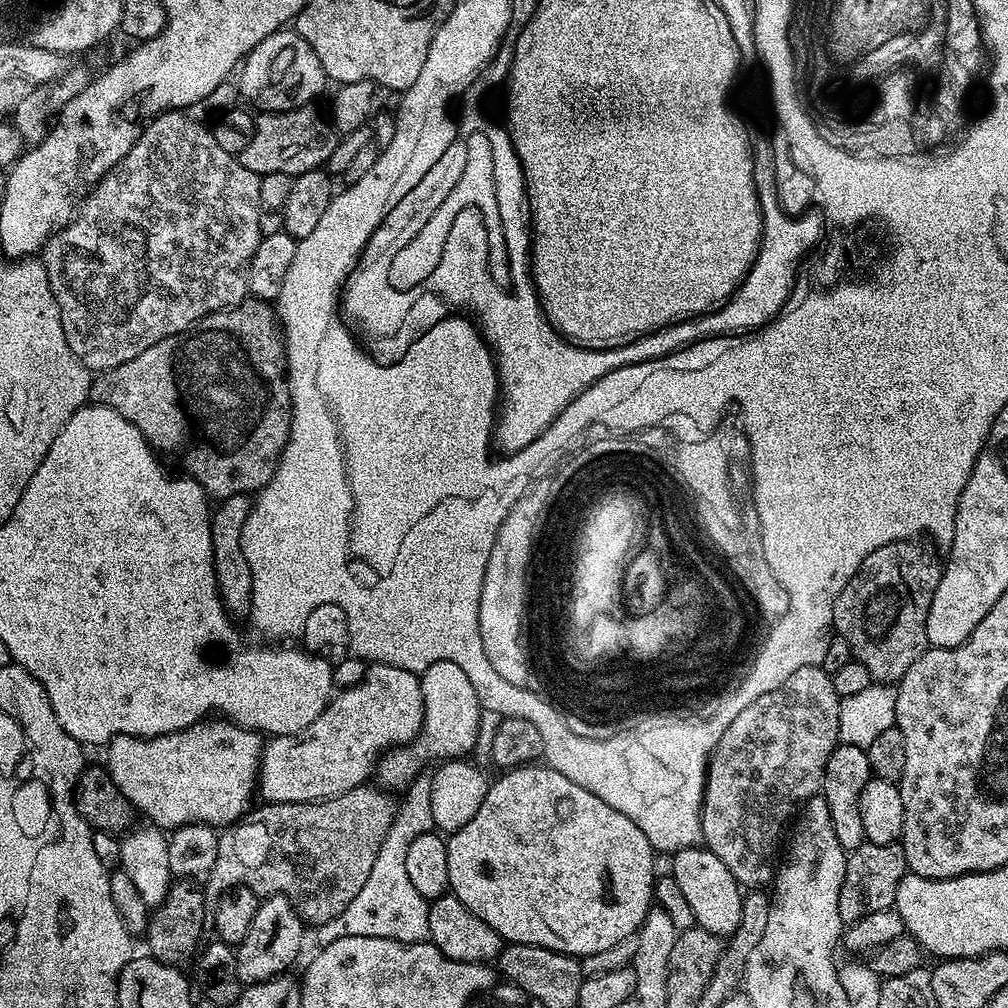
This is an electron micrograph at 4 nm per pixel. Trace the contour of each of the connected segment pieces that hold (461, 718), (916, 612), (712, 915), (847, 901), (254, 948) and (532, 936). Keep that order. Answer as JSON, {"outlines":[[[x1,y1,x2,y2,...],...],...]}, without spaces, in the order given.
{"outlines":[[[434,662,420,676,422,686,422,702,424,703,424,724,420,728,420,735,415,736,410,744,399,748,390,748,380,757,378,765,379,783,388,790,407,789,412,779,422,771,427,760,435,762,451,761,453,758,464,758,476,747,476,739,480,733,480,713,482,711,478,702,478,694,474,694,474,685,470,678,462,671,462,666,454,666,454,662]],[[919,539,895,540,890,546,882,546,874,550,862,562,862,566,846,582,842,594,838,594,838,602,834,602,834,618,832,626,837,636,844,636,852,651,852,659,862,662,866,670,870,670,873,681,881,685,898,682,918,662,918,658,930,647,926,638,926,618,930,614,930,602,934,598,934,590,938,590,942,560,935,556,927,543,919,544]],[[706,846,683,848,671,857,670,874,674,882,678,882,682,894,686,894,686,902,690,902,690,910,694,910,699,927,710,930,710,934,727,938,734,930,738,930,738,922,742,918,742,885,726,870,722,858,711,852]],[[864,843,852,852,847,853,846,874,842,882,842,890,838,894,838,914,841,925,847,926,858,922,858,918,866,918,866,914,874,914,878,910,893,907,898,894,898,882,908,872,908,863,903,847,895,844]],[[285,896,261,899,258,914,254,914,254,923,251,924,250,931,236,948,236,969,240,982,247,986,287,973,291,969,288,967,300,956,300,947,304,944,304,931,304,921]],[[547,766,513,768,500,774,496,781,493,779,489,783,488,793,482,801,482,806,478,808,478,812,464,826,451,833,447,837,447,842,448,887,451,895,458,897,462,906,466,906,466,910,478,914,478,918,482,918,486,926,498,930,500,937,510,944,542,946,546,950,565,952,567,956,577,958,599,954,601,950,607,950,609,946,622,942,622,938,636,935,649,908,654,904,654,885,658,875,655,860,657,857,654,855,646,834,642,834,642,830,638,830,638,826,634,826,634,822,630,822,626,814,618,814,614,806,606,806,602,798,594,798,590,790,570,782,570,778,558,774,553,768]]]}

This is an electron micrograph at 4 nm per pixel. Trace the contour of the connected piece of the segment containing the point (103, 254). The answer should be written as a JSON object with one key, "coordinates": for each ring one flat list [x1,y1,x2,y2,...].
{"coordinates":[[180,110,164,112,160,116,156,116,144,127,144,132,138,138,138,142,130,150,130,154,126,154,126,158,122,158,122,162,118,162,113,168,101,178,90,189,90,193,85,195,82,203,79,205,78,211,73,215,72,219,64,225,60,231,53,234,52,237,44,244,42,249,42,259,46,266,46,274,48,275,48,285,52,288,54,298,58,302,58,310,62,318,62,330,66,334,66,342,70,346,70,350,74,350,77,356,85,366,93,373,99,374,108,368,114,366,122,366,122,362,130,362,130,358,138,358,138,354,142,354,142,350,150,350,150,346,154,346,154,342,162,342,162,338,170,338,177,336,180,332,185,332,188,328,193,328,202,318,206,318,210,314,220,312,223,308,232,308,235,304,240,304,249,295,248,291,248,275,250,274,250,258,254,258,254,250,258,250,258,242,260,241,260,203,258,202,258,190,260,189,260,178,258,174,254,174,250,170,246,170,246,166,242,166,242,162,233,153,222,150,222,146,218,146,218,142,214,142,214,134,211,127,207,123,192,119,191,115,185,114]]}

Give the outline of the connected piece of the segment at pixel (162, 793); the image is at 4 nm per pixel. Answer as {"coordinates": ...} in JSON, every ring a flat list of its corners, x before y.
{"coordinates":[[205,718,198,724,165,736,116,736,106,745,106,767,114,786,140,813,161,830,180,828,183,824,231,826,249,811,252,796,258,792,262,736,223,718]]}

